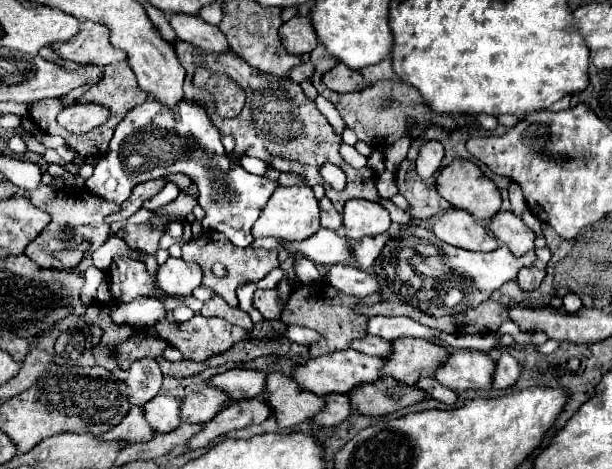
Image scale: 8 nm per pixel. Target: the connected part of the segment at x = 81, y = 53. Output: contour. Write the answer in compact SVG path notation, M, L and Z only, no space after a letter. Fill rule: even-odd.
M81 22L77 36L67 42L55 42L53 50L59 58L71 60L75 64L107 66L125 60L125 52L111 46L107 28L95 22Z

